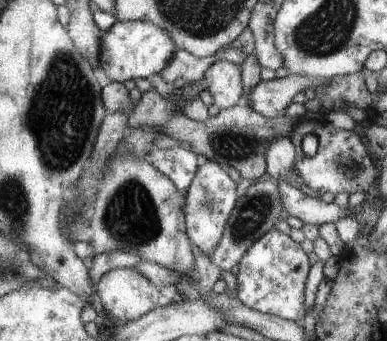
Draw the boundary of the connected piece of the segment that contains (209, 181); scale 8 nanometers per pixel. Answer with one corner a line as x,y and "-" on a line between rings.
215,161
202,163
192,185
186,192
185,216
189,240
206,254
212,253
212,250
224,237
225,226
239,204
238,196
236,196
236,184
220,166
221,164

